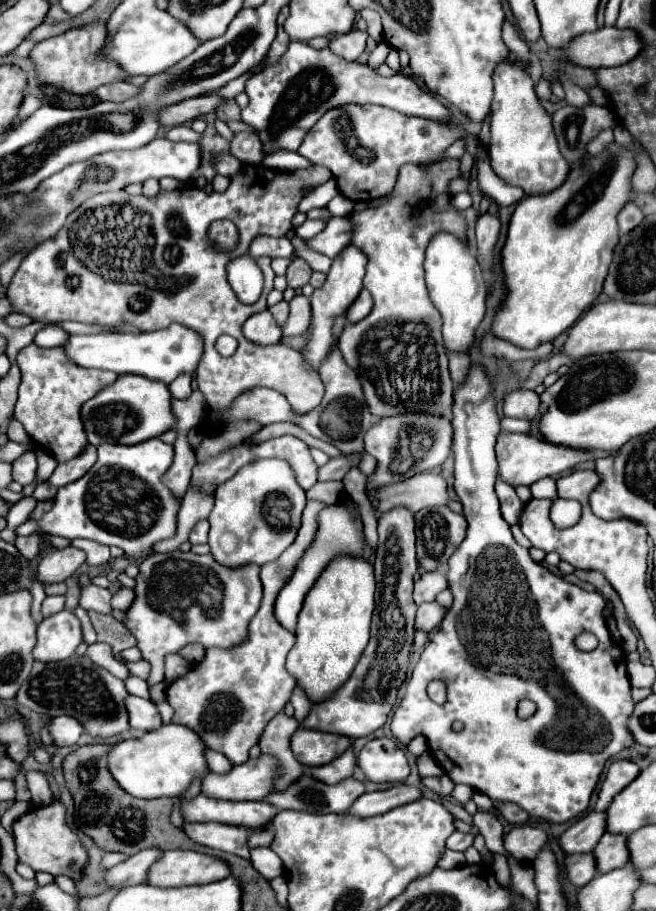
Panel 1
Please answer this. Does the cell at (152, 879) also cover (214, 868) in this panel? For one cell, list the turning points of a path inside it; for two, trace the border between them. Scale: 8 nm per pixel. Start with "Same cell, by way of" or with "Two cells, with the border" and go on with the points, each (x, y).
Same cell, by way of (183, 877)

